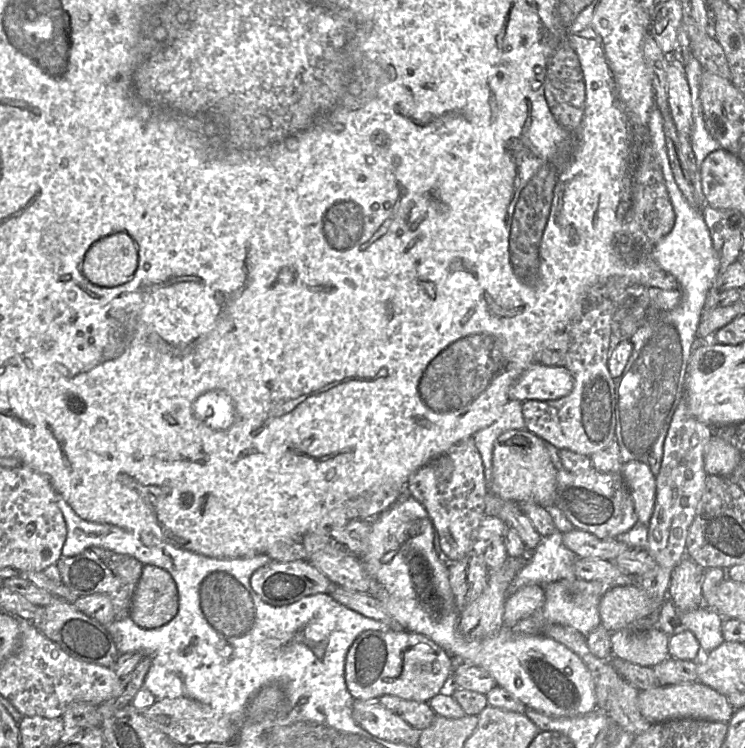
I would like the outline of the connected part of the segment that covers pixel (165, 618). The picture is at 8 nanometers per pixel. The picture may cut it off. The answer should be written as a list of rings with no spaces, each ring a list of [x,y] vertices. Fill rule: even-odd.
[[[144,565],[132,598],[130,618],[141,628],[154,629],[169,623],[178,608],[178,590],[169,572]]]

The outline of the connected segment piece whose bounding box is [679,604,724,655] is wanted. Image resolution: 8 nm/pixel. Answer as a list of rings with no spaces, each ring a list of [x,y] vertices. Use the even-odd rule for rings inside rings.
[[[701,607],[679,614],[681,629],[690,631],[702,649],[702,655],[714,650],[724,642],[721,623],[724,618],[712,609]]]

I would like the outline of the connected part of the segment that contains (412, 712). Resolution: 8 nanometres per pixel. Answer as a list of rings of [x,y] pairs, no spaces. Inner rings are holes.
[[[383,695],[378,702],[419,732],[429,727],[436,716],[428,702],[406,700],[393,695]]]

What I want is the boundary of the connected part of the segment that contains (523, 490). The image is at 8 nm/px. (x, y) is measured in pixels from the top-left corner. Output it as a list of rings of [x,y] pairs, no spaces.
[[[526,429],[502,433],[494,443],[489,490],[505,501],[531,502],[543,508],[554,506],[558,470],[551,461],[545,443]]]

